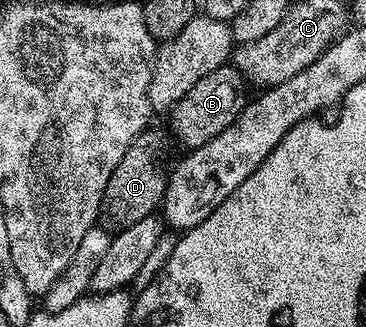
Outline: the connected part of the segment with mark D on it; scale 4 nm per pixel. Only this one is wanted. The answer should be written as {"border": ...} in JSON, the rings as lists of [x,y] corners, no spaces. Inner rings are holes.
{"border":[[[154,126],[144,128],[143,133],[131,143],[129,150],[125,150],[125,158],[117,162],[117,170],[109,174],[109,182],[103,191],[98,211],[103,228],[116,234],[152,215],[162,205],[169,173],[166,167],[163,169],[167,140],[169,144],[168,133],[164,129],[163,132]]]}

